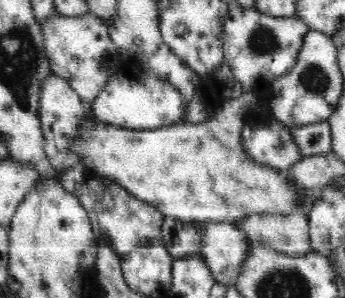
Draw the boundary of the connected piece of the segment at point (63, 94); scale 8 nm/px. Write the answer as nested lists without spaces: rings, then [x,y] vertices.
[[[53,74],[43,79],[43,84],[40,86],[37,113],[44,136],[43,150],[45,150],[46,158],[57,174],[63,174],[63,172],[74,170],[75,168],[79,168],[82,172],[87,172],[83,165],[76,160],[76,156],[72,156],[70,138],[76,133],[82,118],[89,111],[88,106],[89,104],[79,98],[79,95],[72,90],[66,80],[59,79]]]

